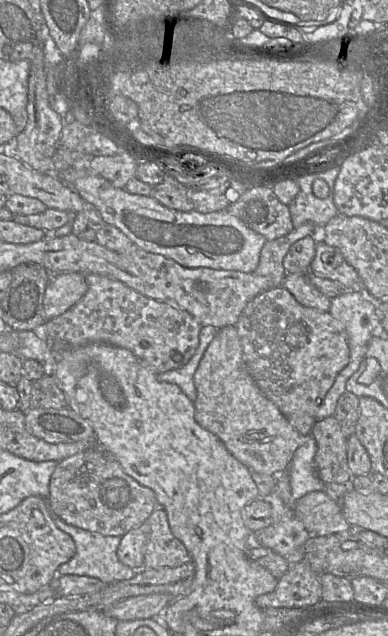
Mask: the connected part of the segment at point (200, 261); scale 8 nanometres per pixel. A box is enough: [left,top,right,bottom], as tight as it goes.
[57,166,267,273]

